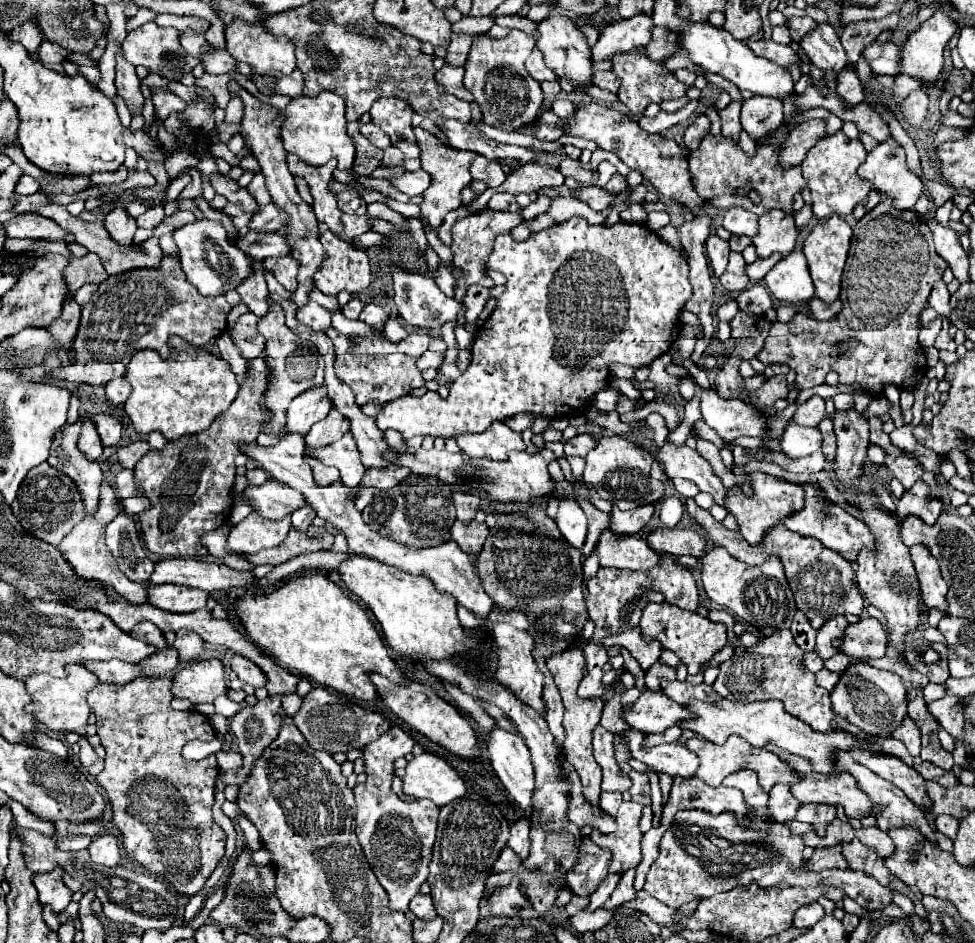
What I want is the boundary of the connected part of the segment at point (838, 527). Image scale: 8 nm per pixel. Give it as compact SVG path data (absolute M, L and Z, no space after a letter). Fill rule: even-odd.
M816 484L801 485L806 492L806 506L802 512L790 516L784 520L784 526L790 528L792 532L798 532L802 536L814 536L818 538L824 546L828 546L830 550L836 550L838 554L842 554L842 558L846 558L848 562L856 562L858 554L862 548L868 548L868 550L876 550L876 542L874 542L874 534L870 534L870 530L864 526L864 522L852 518L844 508L836 506L836 504L830 504L826 502L824 494L820 492L820 488Z

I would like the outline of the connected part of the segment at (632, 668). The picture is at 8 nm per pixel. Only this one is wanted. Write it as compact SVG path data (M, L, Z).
M621 649L620 654L624 659L625 669L633 674L636 679L635 687L637 687L640 692L645 691L645 672L640 668L640 665L638 664L638 662L636 662L636 660L632 657L628 650Z

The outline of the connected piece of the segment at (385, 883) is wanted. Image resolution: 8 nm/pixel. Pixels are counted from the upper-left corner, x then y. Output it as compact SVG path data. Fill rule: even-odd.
M390 728L386 734L382 734L378 740L374 740L370 746L362 750L368 780L354 788L358 806L356 814L358 842L378 882L382 884L382 888L390 898L390 908L398 912L408 910L408 902L418 894L422 882L426 882L428 878L428 864L432 858L436 822L440 812L440 808L430 800L404 802L392 790L392 774L394 774L392 762L398 756L410 754L414 744L416 744L414 738L410 738L406 732L402 732L400 728Z

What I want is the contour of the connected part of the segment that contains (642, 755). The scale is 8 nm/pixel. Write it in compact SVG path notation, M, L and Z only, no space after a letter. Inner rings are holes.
M628 730L624 732L624 738L628 740L632 758L644 762L646 766L654 768L656 772L666 772L668 776L680 776L680 778L692 778L698 770L698 756L686 746L680 744L662 744L656 748L646 750L642 746L644 734L638 730Z

